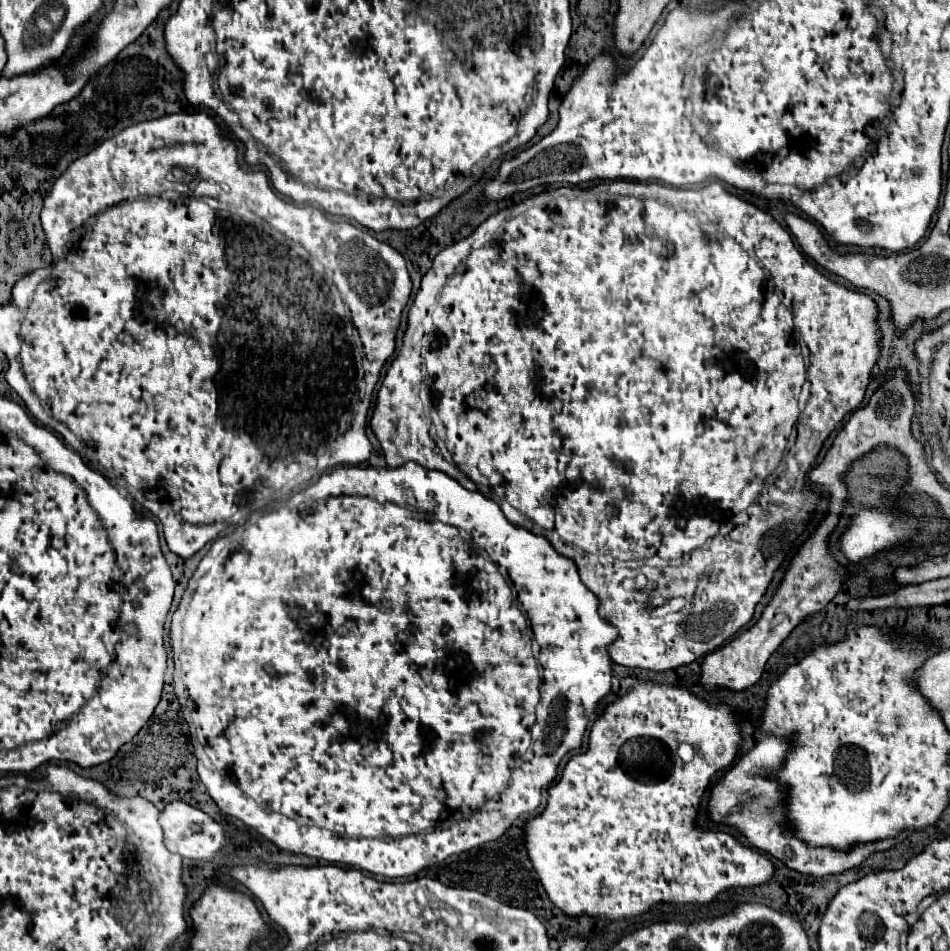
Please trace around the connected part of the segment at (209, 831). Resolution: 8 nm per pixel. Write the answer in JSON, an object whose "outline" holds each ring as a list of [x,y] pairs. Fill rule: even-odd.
{"outline":[[[171,801],[165,805],[165,809],[159,815],[159,823],[165,833],[165,845],[169,851],[179,853],[187,859],[213,859],[217,855],[217,847],[233,845],[229,837],[225,837],[225,831],[219,823],[215,823],[207,813],[201,809],[195,809],[183,801]]]}

